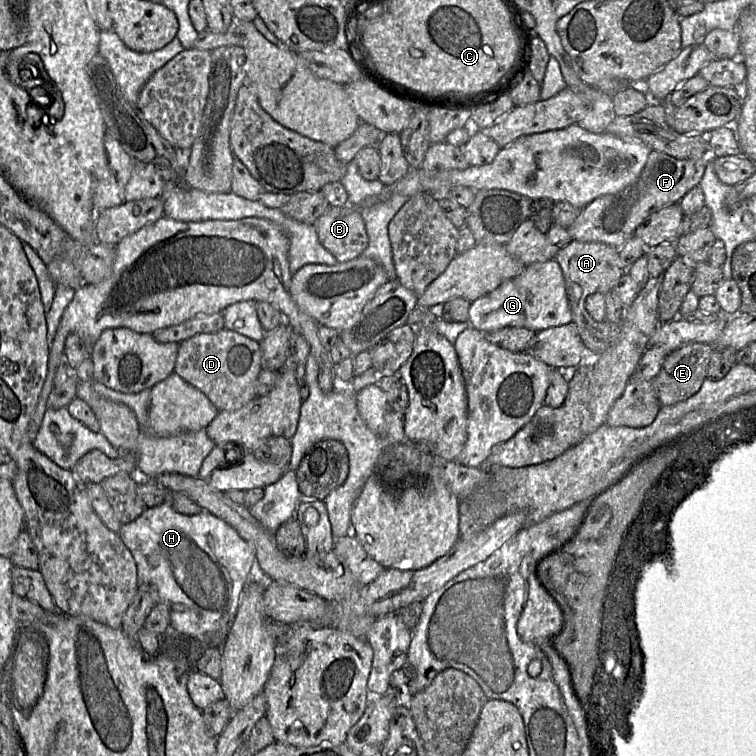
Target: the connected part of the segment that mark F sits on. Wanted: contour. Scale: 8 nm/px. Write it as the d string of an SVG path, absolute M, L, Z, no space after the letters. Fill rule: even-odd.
M652 150L638 180L615 194L606 194L594 199L586 205L575 221L567 227L572 240L582 242L602 242L616 249L620 249L627 240L634 236L636 228L651 214L672 205L680 200L694 187L699 186L704 175L708 158L676 159L666 153Z

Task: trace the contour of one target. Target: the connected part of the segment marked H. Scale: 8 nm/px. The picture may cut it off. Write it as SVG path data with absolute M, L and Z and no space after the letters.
M160 505L156 507L147 507L137 519L122 525L118 531L118 536L130 550L135 560L139 587L149 586L153 588L156 591L159 603L165 603L170 608L170 630L172 632L186 638L199 638L208 633L223 633L226 635L227 632L229 632L237 614L242 595L254 573L254 564L256 560L254 549L239 536L233 527L206 510L196 515L183 515L176 512L172 506Z

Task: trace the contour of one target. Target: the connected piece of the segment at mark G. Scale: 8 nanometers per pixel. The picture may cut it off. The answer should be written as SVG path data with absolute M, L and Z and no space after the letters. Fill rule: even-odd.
M556 261L531 263L514 278L504 281L491 293L471 302L469 325L483 333L506 327L520 327L539 332L572 322L563 272Z

